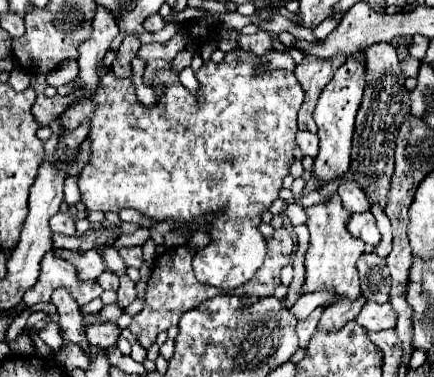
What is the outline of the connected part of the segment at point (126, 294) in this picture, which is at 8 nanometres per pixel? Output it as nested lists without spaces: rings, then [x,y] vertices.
[[[128,275],[120,277],[120,289],[118,289],[118,305],[124,309],[128,307],[132,301],[136,299],[136,291],[134,291],[134,283]]]

